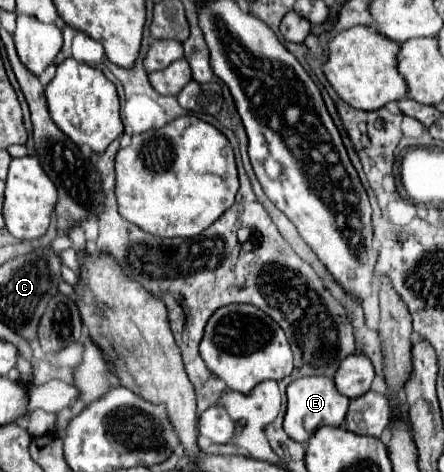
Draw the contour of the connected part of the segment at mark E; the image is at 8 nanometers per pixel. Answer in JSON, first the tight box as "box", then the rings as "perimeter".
{"box":[285,376,349,442],"perimeter":[[[307,376],[287,386],[287,412],[285,412],[285,434],[295,442],[307,442],[319,426],[341,426],[345,422],[349,400],[337,392],[335,382],[327,376]]]}

